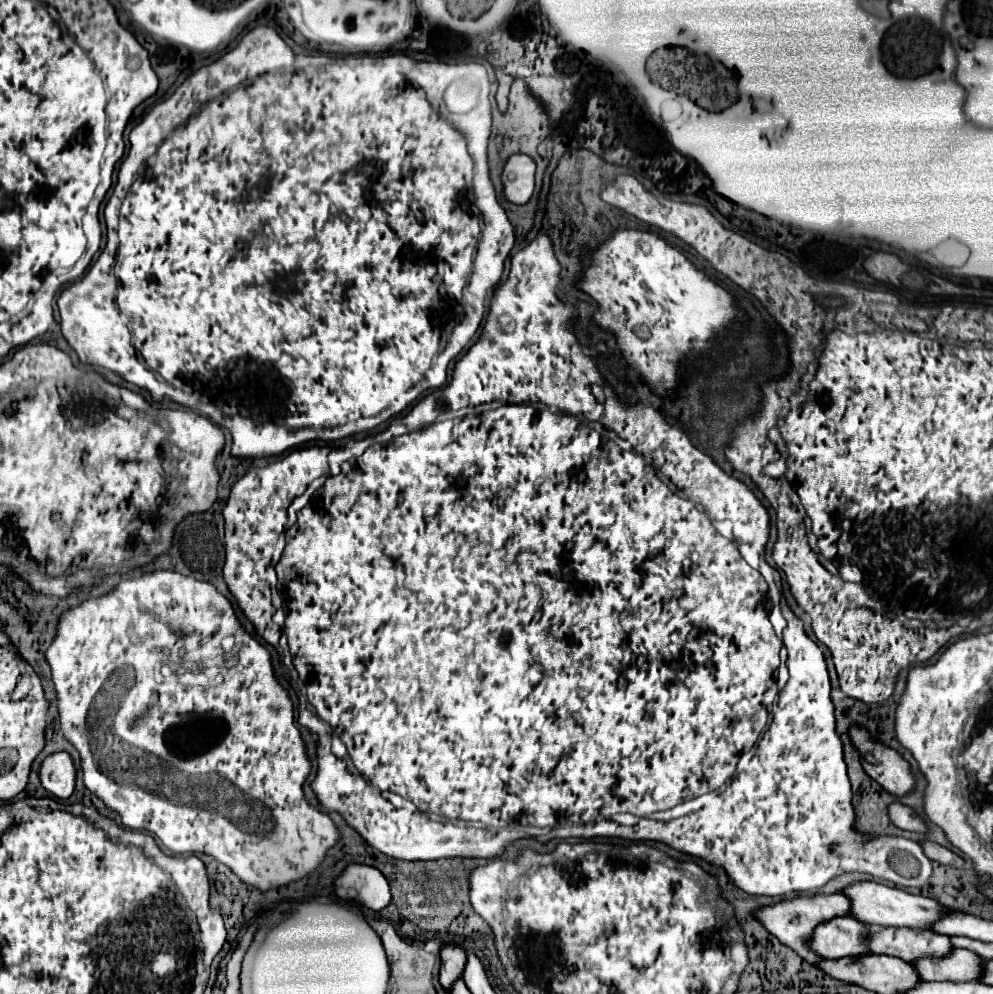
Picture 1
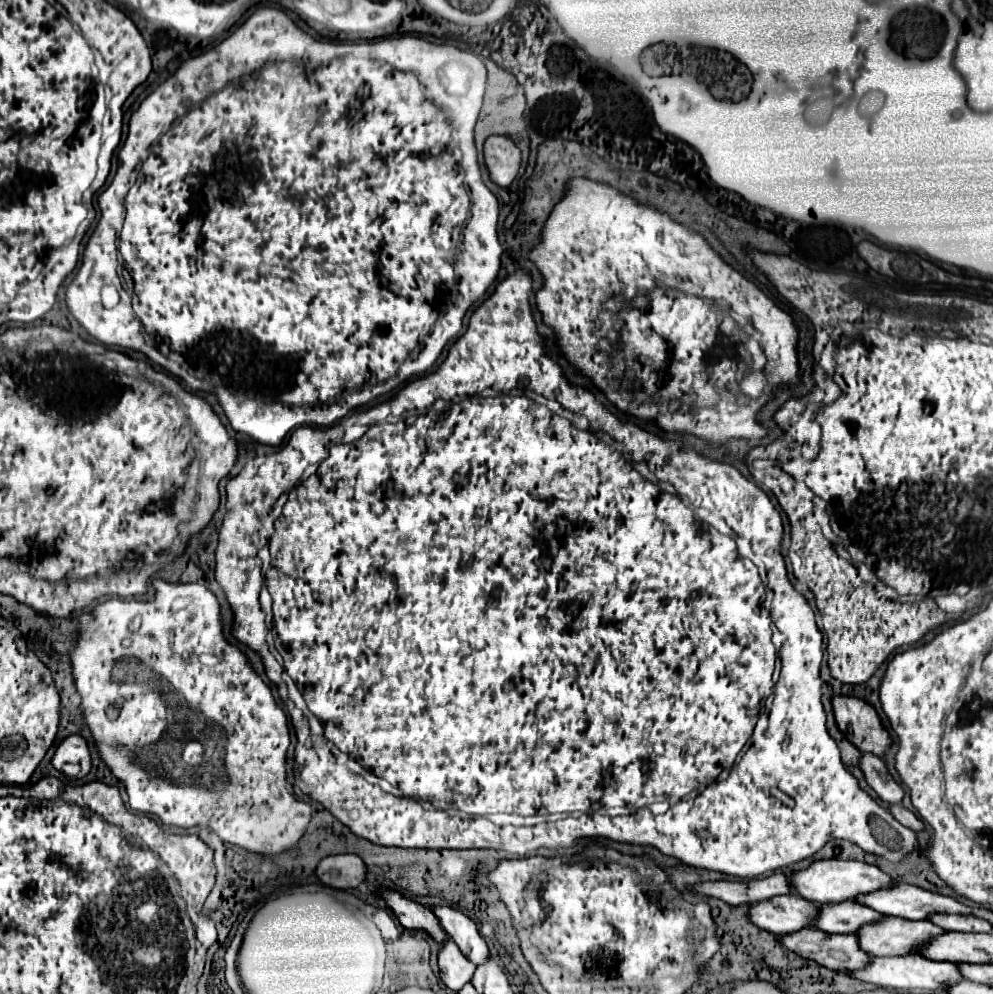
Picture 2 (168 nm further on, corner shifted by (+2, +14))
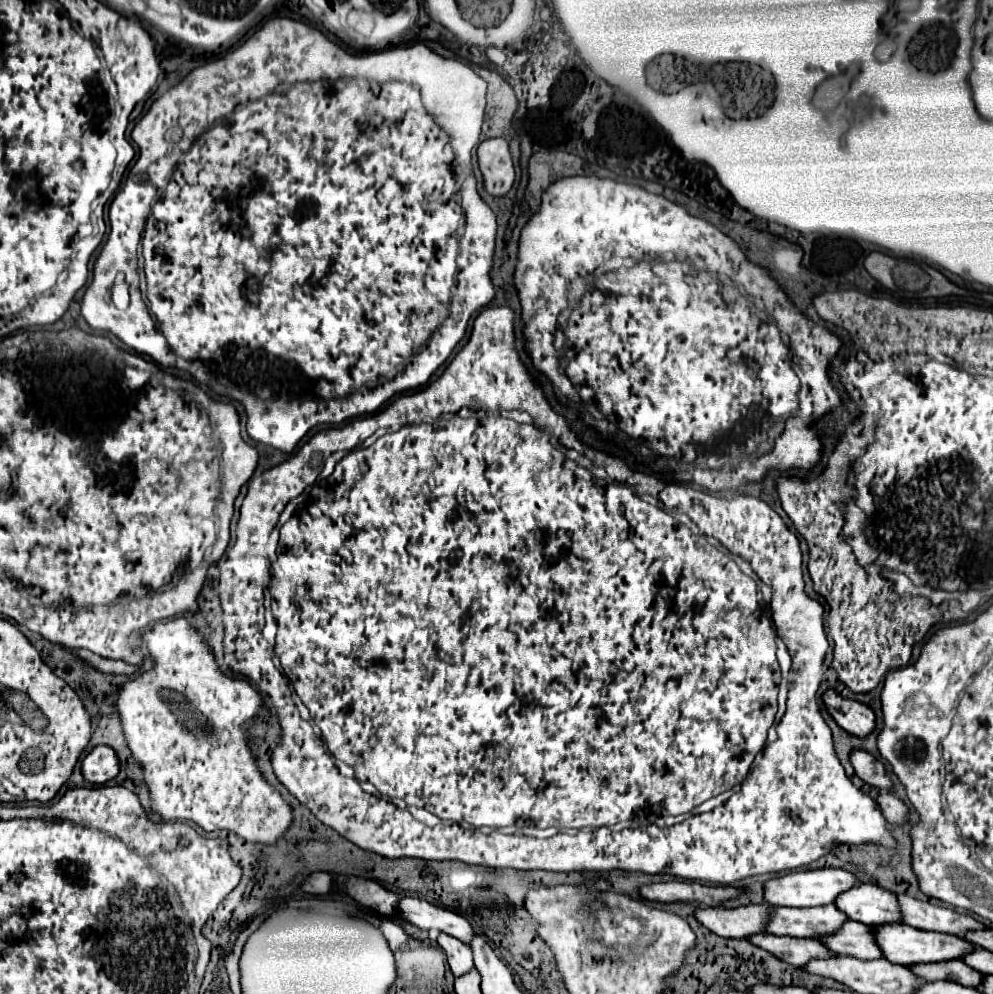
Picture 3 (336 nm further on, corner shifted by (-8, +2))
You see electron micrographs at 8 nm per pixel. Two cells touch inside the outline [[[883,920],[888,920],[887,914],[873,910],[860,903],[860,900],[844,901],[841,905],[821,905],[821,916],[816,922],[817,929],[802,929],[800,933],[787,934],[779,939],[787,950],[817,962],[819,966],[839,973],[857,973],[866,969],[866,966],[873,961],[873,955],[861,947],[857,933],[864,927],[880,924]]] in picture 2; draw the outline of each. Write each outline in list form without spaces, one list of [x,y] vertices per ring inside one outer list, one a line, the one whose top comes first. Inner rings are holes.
[[[860,900],[844,901],[841,905],[821,905],[816,927],[826,934],[857,935],[864,927],[880,924],[883,920],[888,920],[887,914],[873,910]]]
[[[802,929],[800,933],[779,939],[787,950],[839,973],[857,973],[873,961],[873,955],[861,947],[858,935],[854,934],[826,934],[819,929]]]

